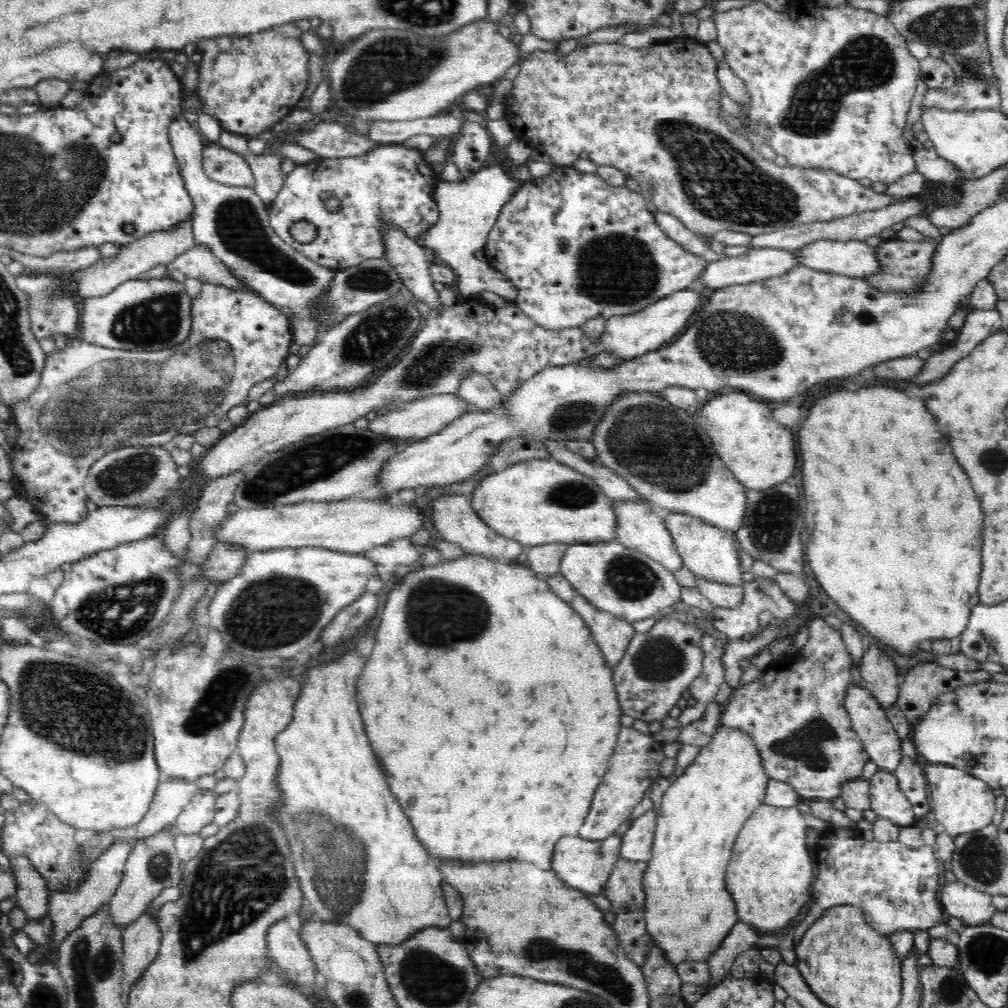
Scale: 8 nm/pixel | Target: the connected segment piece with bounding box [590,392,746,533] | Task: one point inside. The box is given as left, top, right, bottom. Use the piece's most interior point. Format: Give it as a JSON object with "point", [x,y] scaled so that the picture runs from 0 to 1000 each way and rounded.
{"point":[654,446]}

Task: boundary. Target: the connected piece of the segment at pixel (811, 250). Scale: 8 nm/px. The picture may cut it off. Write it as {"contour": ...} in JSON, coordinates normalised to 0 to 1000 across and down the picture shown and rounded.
{"contour":[[[810,238],[785,250],[790,261],[806,268],[857,276],[872,267],[865,244],[852,238]]]}

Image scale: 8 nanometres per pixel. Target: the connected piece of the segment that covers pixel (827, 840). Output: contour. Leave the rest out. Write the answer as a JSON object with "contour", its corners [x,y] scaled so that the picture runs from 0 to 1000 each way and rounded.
{"contour":[[[826,819],[814,826],[809,842],[808,853],[813,862],[804,883],[808,885],[808,897],[804,907],[787,925],[788,938],[796,929],[794,925],[798,925],[810,909],[829,898],[853,900],[853,904],[859,907],[861,917],[879,930],[895,923],[904,926],[907,923],[920,924],[935,915],[936,901],[931,883],[936,866],[925,839],[906,842],[892,834],[859,834],[846,820]]]}

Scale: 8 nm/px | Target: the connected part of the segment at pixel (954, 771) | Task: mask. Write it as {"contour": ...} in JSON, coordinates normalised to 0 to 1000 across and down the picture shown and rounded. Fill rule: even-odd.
{"contour":[[[923,758],[917,762],[916,767],[923,784],[923,800],[928,813],[943,830],[956,825],[968,825],[969,822],[984,816],[989,791],[979,776],[951,762],[935,758]]]}

